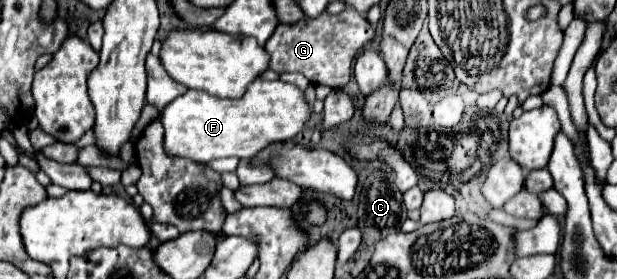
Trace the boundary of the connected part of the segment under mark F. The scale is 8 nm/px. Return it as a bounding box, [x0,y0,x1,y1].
[160,79,312,163]

